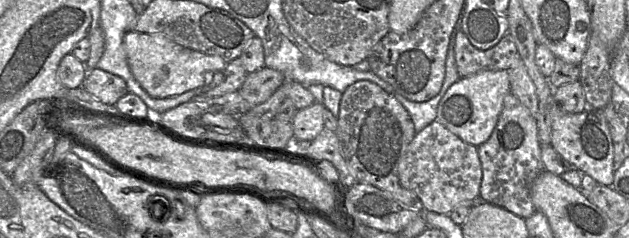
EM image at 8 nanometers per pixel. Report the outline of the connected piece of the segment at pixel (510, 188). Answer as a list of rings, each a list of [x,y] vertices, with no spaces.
[[[511,92],[505,97],[502,111],[489,139],[477,147],[482,167],[479,198],[505,208],[526,219],[536,212],[530,190],[534,180],[545,170],[541,160],[537,120]]]

